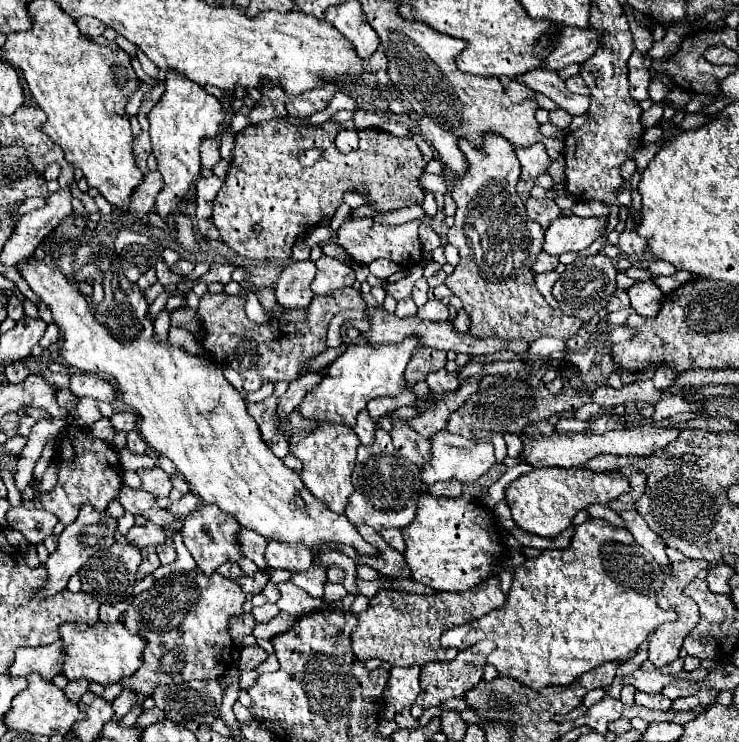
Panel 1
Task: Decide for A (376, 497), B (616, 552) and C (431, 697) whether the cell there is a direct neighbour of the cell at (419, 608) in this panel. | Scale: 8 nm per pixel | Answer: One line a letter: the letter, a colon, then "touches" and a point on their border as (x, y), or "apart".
A: apart
B: touches (468, 621)
C: touches (441, 661)

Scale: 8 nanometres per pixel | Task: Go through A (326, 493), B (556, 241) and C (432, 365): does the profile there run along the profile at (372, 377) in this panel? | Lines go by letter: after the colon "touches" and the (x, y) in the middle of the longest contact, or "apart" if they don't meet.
A: touches (336, 423)
B: apart
C: touches (406, 368)

